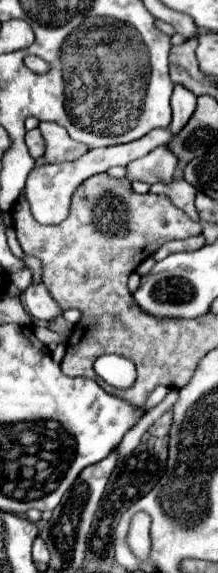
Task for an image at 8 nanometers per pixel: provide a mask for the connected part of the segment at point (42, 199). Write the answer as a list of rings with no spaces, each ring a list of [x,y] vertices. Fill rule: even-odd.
[[[154,128],[154,132],[148,132],[146,136],[130,142],[130,144],[118,144],[118,146],[108,146],[108,148],[94,148],[88,150],[82,158],[74,160],[74,162],[62,162],[62,164],[44,164],[44,166],[36,166],[28,180],[26,180],[26,200],[30,202],[32,208],[32,216],[40,222],[40,224],[60,224],[62,220],[66,220],[68,216],[68,208],[70,208],[70,196],[74,194],[74,190],[90,176],[106,172],[112,166],[126,166],[136,158],[146,156],[148,152],[152,152],[152,148],[164,146],[172,140],[172,132],[170,128]]]

